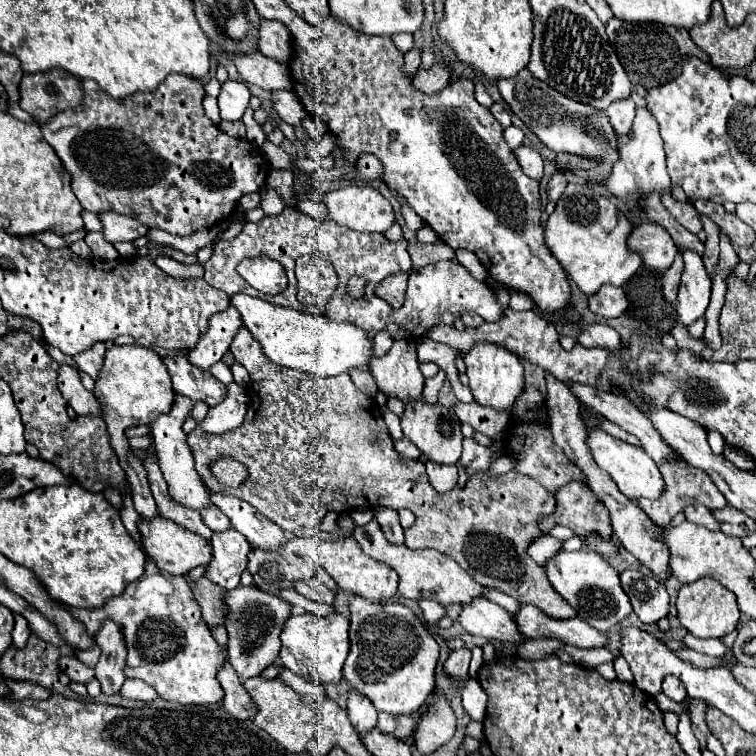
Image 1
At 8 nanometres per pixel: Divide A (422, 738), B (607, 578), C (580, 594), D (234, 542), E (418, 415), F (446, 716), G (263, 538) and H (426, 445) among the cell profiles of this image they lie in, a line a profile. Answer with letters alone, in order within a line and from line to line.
A F
B C
D
E H
G

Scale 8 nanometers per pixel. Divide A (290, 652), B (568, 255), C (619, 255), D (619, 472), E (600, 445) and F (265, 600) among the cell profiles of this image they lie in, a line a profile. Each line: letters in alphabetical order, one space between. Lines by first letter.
A
B C
D E
F

